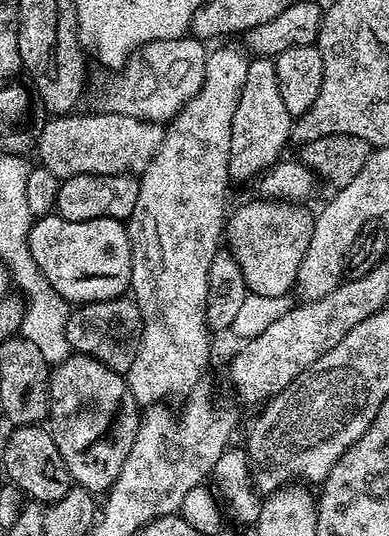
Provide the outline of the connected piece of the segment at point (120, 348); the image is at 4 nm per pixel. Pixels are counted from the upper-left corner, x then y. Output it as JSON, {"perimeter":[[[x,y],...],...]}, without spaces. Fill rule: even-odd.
{"perimeter":[[[130,298],[92,300],[71,311],[67,336],[71,349],[77,355],[90,356],[112,371],[124,374],[132,366],[132,362],[136,362],[136,354],[140,350],[142,312]]]}

